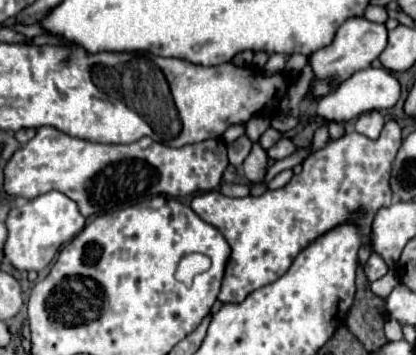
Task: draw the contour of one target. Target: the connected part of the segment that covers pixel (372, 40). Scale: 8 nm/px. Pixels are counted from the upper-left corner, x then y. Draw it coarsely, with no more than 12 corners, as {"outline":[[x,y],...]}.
{"outline":[[348,18],[316,50],[318,78],[338,82],[368,68],[388,40],[386,24]]}

